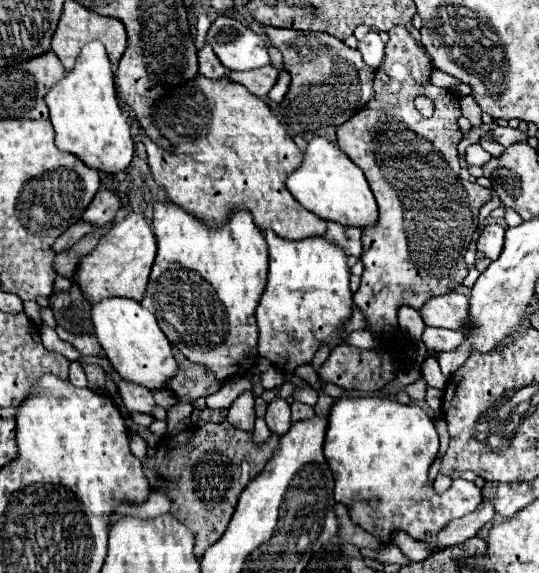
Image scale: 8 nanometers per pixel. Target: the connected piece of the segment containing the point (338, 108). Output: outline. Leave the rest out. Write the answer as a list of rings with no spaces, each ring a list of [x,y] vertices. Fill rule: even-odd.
[[[264,27],[272,45],[278,47],[284,55],[284,69],[292,75],[292,85],[284,101],[280,103],[282,121],[290,135],[302,135],[306,131],[316,131],[322,127],[338,127],[346,123],[352,115],[356,115],[370,99],[374,99],[374,69],[368,67],[358,49],[350,49],[344,41],[328,35],[328,33],[312,33],[312,31],[296,31],[296,29],[276,29]]]

